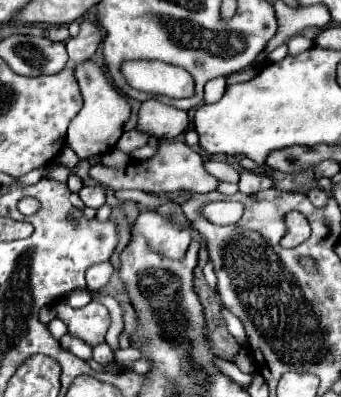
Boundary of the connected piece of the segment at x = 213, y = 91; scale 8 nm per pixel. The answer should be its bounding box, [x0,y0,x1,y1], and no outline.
[205,78,225,102]

